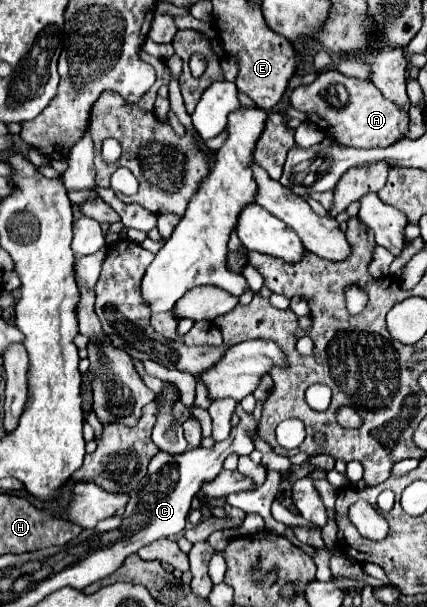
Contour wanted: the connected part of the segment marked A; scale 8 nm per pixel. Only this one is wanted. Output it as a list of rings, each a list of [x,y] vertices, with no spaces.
[[[323,70],[317,74],[315,82],[297,86],[291,92],[291,106],[317,124],[321,130],[329,132],[341,144],[353,148],[385,148],[401,140],[407,130],[409,118],[373,86],[359,78],[343,76],[337,70]]]

